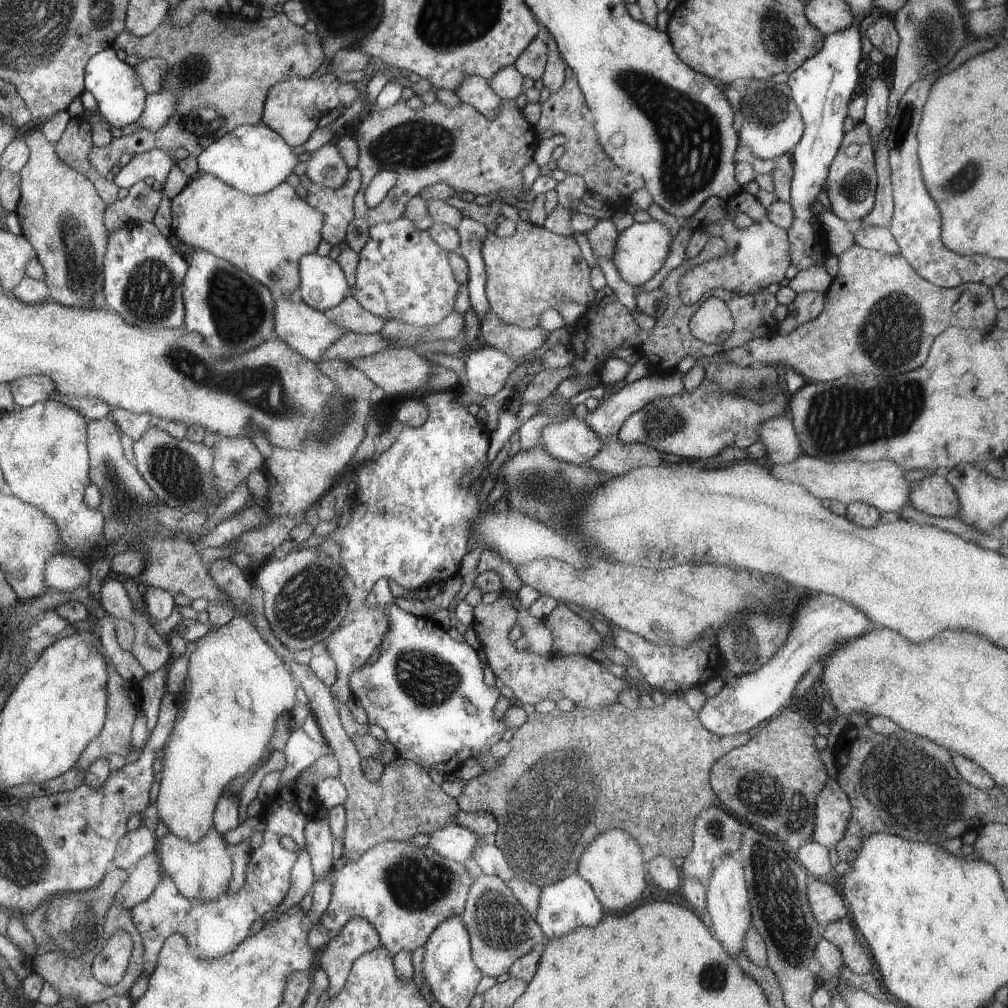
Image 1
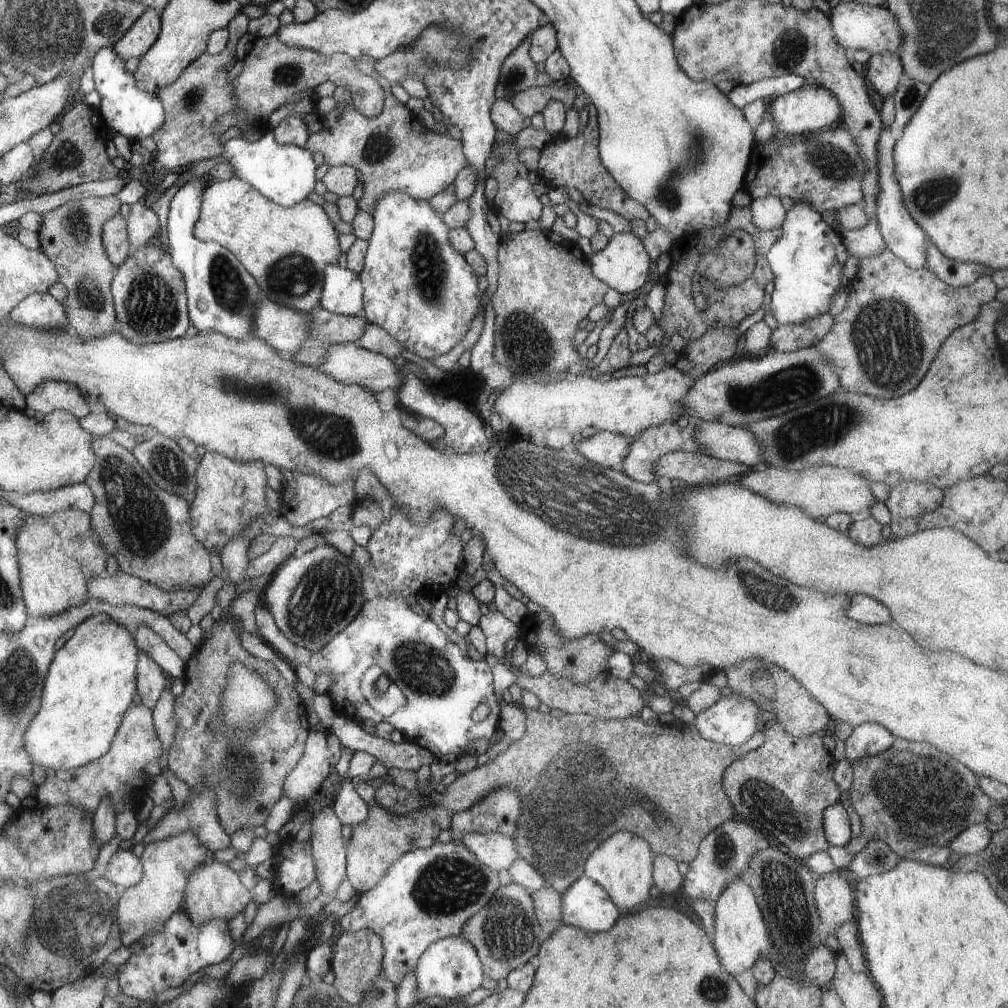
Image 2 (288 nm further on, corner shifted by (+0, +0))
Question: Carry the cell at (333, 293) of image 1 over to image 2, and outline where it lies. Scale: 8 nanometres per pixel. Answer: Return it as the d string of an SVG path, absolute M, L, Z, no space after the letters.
M325 266L323 270L323 292L321 292L321 308L337 314L337 316L359 316L363 318L363 282L359 274L335 266Z

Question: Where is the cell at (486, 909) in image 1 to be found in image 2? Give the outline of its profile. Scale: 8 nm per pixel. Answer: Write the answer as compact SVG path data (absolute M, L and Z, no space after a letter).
M517 884L499 886L495 896L493 896L493 902L485 906L485 910L479 910L477 914L473 914L473 920L469 920L463 926L461 938L465 938L471 946L475 946L477 956L483 964L483 974L497 982L501 978L507 978L509 972L525 966L531 956L537 956L545 936L535 918L533 898L523 886L517 886Z

